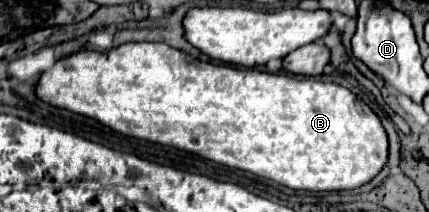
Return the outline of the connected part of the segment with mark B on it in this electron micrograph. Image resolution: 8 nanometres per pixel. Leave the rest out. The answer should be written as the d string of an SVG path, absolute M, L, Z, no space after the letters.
M126 43L108 53L78 51L44 71L38 97L54 107L98 119L110 129L196 153L220 165L272 179L290 189L342 191L370 183L388 163L388 135L378 115L350 89L314 79L292 79L196 59L166 43Z

